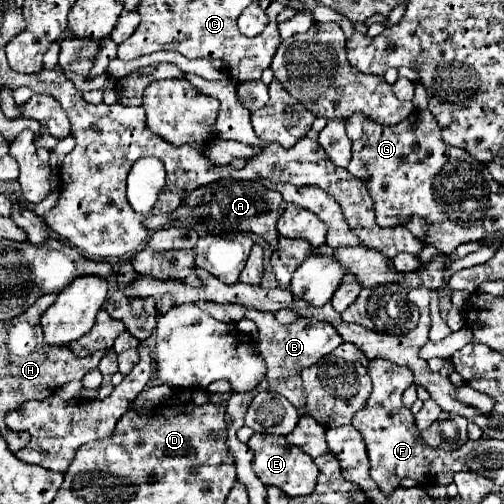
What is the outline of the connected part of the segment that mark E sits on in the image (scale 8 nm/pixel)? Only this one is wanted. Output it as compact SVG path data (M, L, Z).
M255 433L249 441L247 441L249 449L255 451L255 459L253 459L253 471L255 475L261 479L261 483L265 487L275 485L279 487L283 493L287 493L289 497L299 497L299 495L309 495L311 491L315 491L317 485L317 467L313 463L313 459L303 453L301 449L297 449L295 445L289 445L287 439L283 435L271 435L271 433Z

